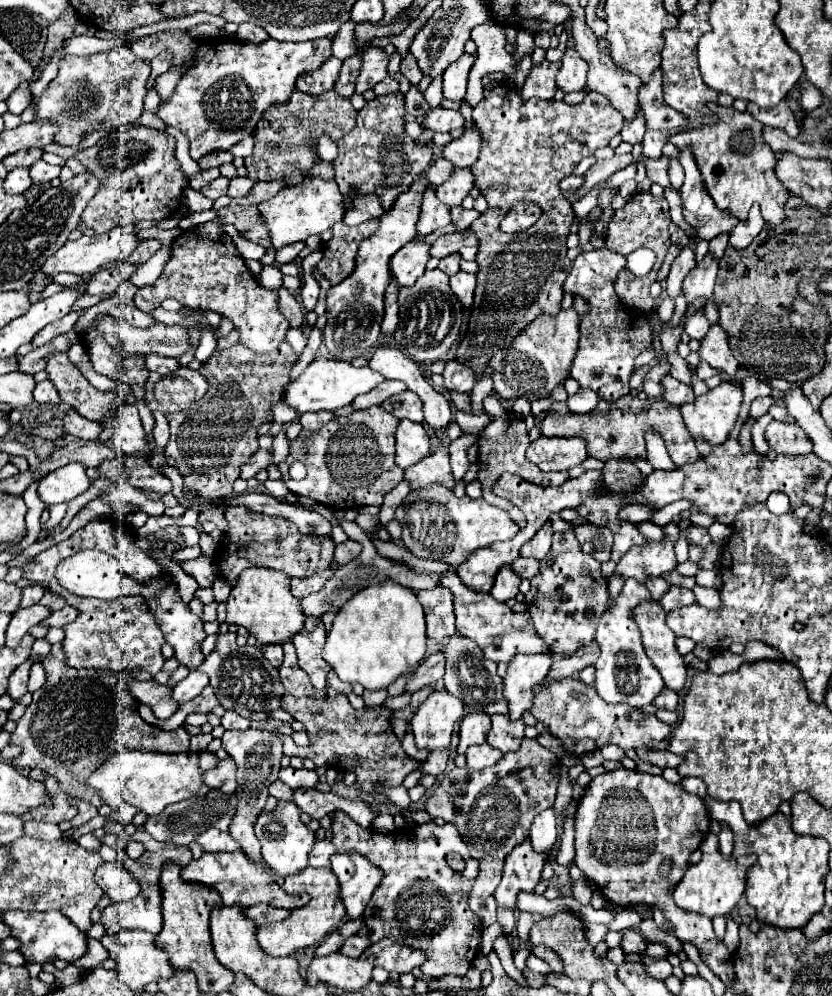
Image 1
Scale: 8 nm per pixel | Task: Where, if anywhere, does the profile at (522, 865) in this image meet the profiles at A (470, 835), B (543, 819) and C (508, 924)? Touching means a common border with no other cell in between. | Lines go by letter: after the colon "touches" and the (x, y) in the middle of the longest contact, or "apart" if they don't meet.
A: touches (502, 871)
B: touches (536, 850)
C: touches (505, 908)

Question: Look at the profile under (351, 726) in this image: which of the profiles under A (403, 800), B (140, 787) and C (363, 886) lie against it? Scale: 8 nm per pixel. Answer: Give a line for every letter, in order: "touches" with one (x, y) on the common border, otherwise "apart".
A: touches (384, 786)
B: apart
C: apart

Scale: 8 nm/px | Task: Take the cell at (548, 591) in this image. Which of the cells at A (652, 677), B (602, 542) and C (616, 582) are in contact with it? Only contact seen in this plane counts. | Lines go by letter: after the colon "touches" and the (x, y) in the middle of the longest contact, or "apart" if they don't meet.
A: touches (596, 625)
B: touches (583, 551)
C: touches (608, 596)

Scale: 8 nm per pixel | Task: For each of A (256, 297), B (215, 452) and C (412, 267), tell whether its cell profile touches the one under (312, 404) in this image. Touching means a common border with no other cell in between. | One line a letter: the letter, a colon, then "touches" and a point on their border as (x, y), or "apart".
A: apart
B: touches (283, 389)
C: apart

